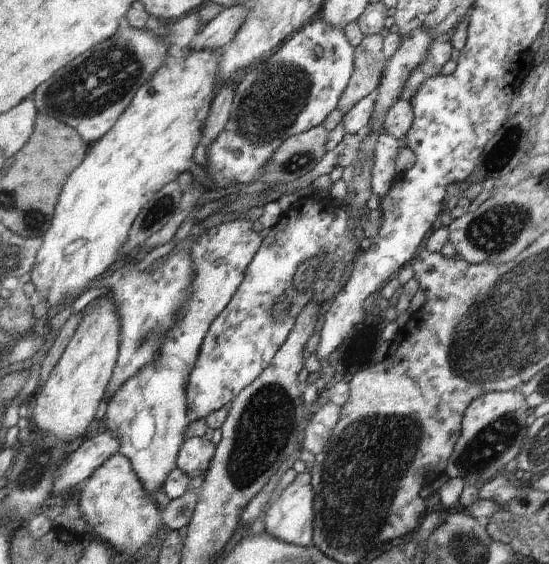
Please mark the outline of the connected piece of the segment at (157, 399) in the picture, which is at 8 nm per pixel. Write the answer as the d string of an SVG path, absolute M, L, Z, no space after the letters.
M219 218L212 228L203 230L195 236L196 241L190 253L195 279L192 283L191 295L179 312L179 321L169 332L155 361L147 364L137 375L122 384L110 401L102 407L100 415L105 421L106 429L112 431L120 441L119 453L130 459L133 471L142 482L146 495L152 496L153 503L156 502L157 491L162 489L168 475L177 468L177 455L184 443L189 425L185 397L188 377L196 364L200 347L214 319L224 311L242 284L246 268L262 243L262 237L252 230L252 225L253 223L248 219L234 219L228 222Z

